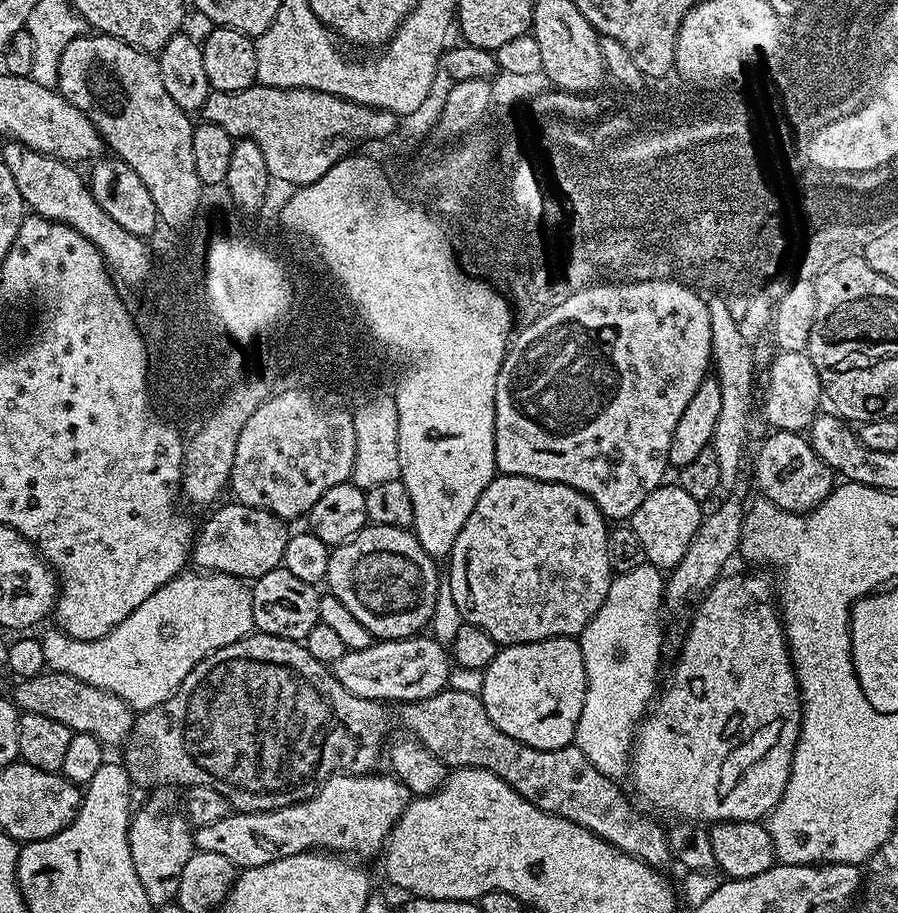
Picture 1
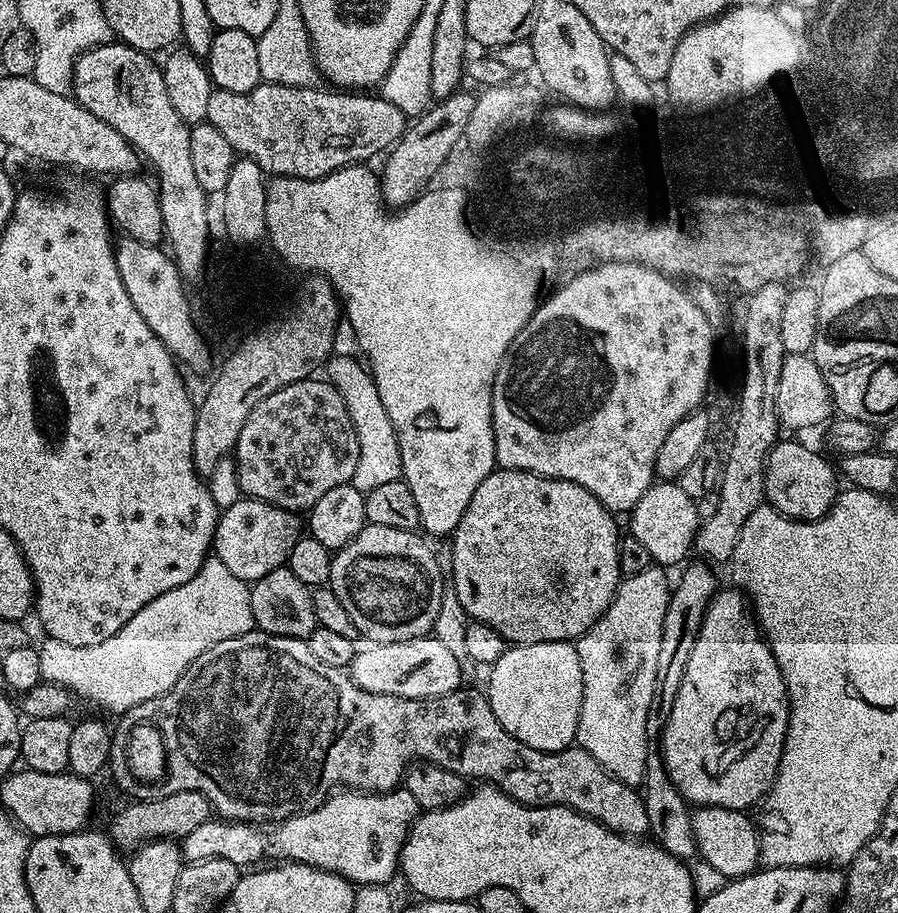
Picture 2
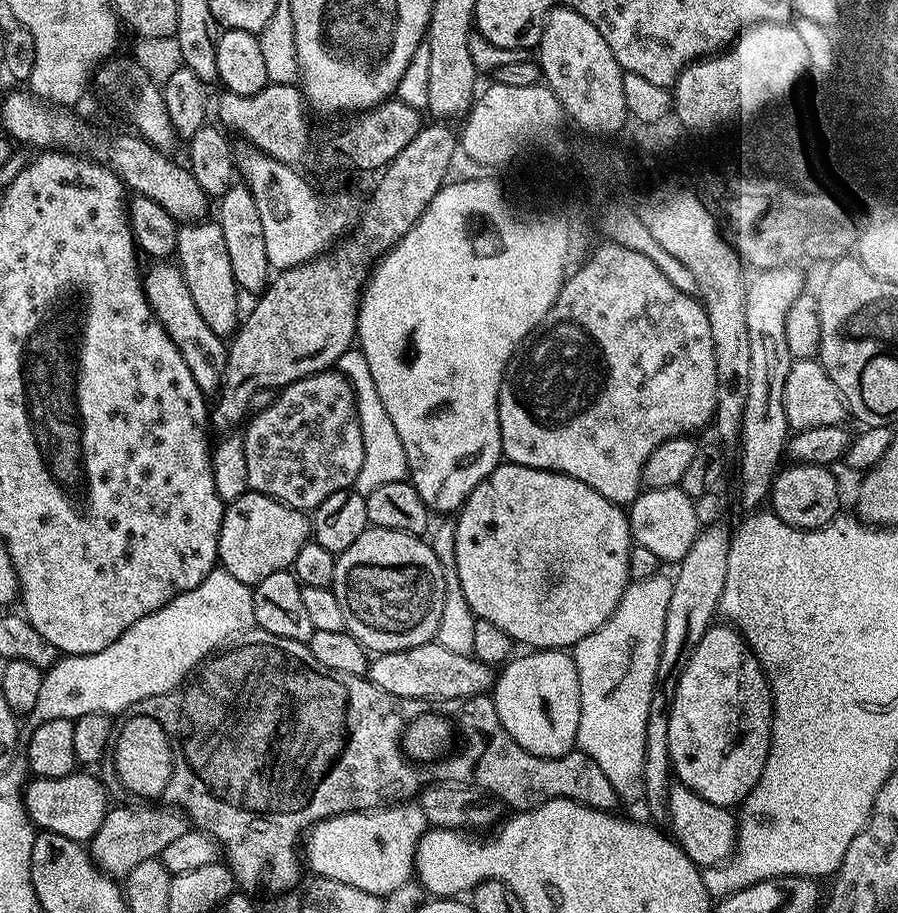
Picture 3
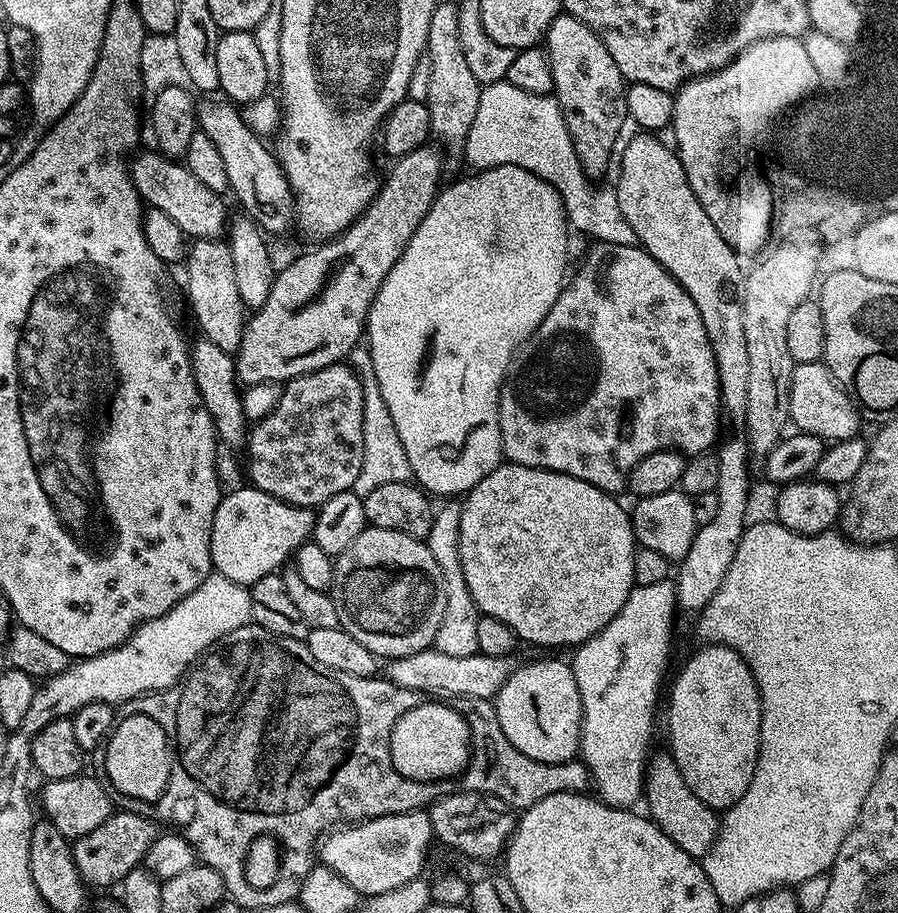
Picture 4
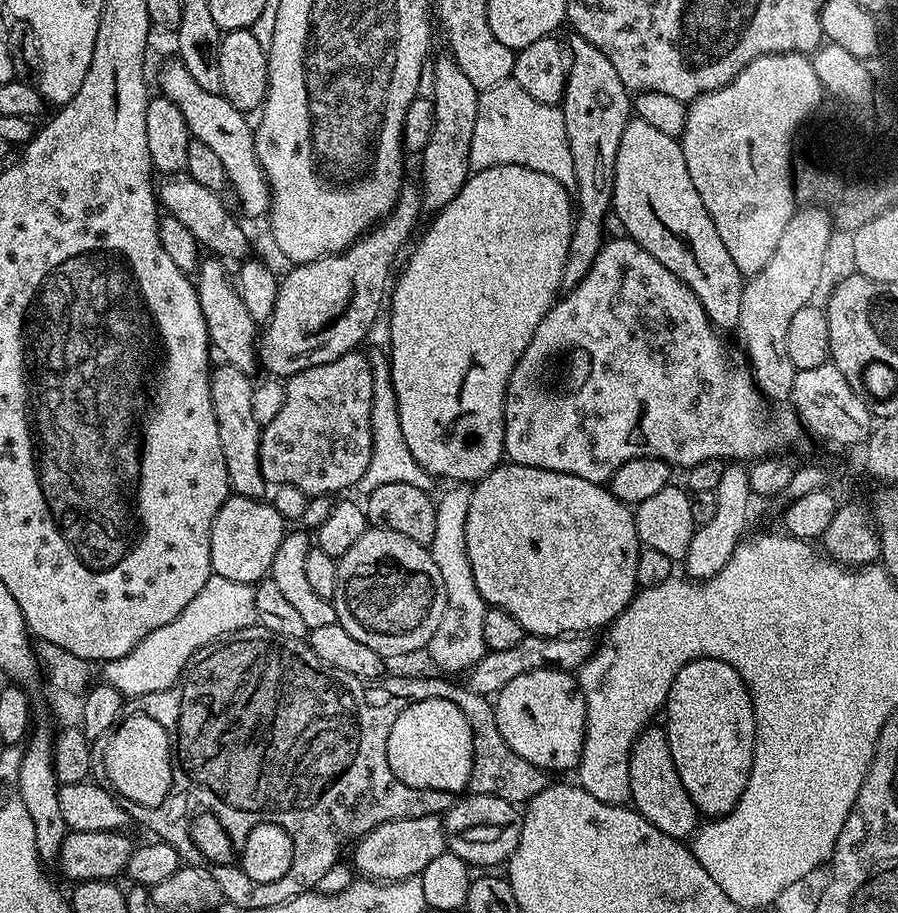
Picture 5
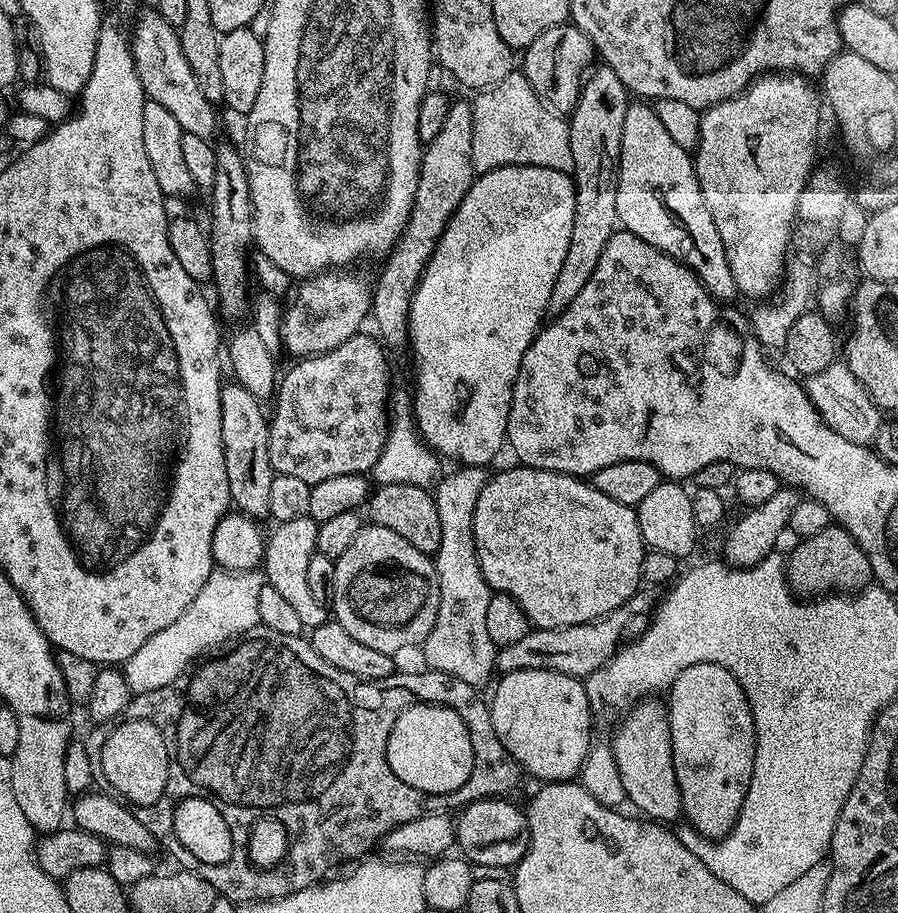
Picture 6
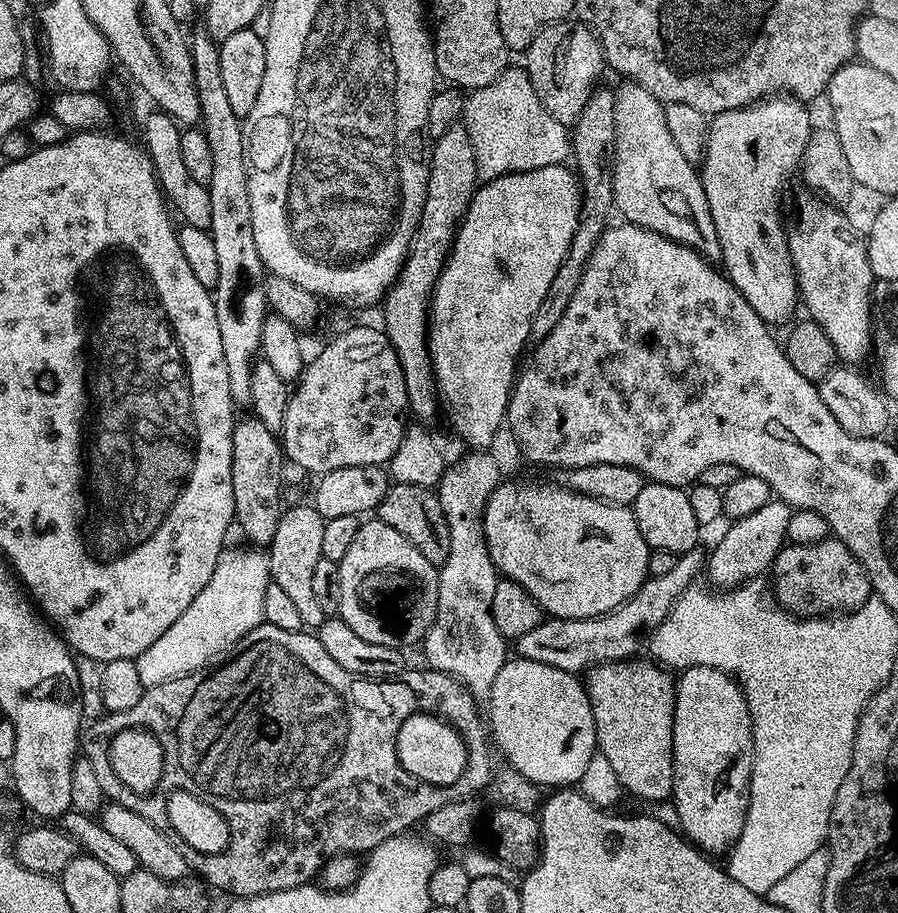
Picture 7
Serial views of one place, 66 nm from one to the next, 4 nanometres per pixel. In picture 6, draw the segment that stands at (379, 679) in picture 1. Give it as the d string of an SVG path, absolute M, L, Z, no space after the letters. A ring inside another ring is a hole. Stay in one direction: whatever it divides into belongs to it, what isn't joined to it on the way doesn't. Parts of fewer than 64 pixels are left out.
M638 590L626 603L618 606L618 610L585 624L565 628L532 628L526 638L497 651L495 671L503 674L514 670L554 670L558 674L587 678L594 674L594 670L610 662L621 644L629 638L642 635L648 629L658 603L658 596L652 592L655 591Z

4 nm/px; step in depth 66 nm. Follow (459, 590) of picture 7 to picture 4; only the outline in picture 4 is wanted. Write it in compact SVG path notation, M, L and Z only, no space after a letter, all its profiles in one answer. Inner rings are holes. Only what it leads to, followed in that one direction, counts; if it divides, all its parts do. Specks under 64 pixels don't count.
M444 502L435 509L430 526L430 534L426 541L430 554L434 554L434 562L438 562L438 570L442 570L442 578L446 586L446 614L442 614L442 626L438 626L438 634L434 645L435 651L450 654L453 658L466 658L478 652L478 622L481 612L476 609L474 598L470 598L470 590L466 586L466 578L462 574L462 562L458 554L458 526L460 525L460 504Z

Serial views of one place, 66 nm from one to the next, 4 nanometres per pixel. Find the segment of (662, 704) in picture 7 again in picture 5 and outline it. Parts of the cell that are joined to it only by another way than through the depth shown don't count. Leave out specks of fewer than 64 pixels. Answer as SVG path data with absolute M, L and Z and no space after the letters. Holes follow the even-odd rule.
M649 726L641 732L630 754L630 804L662 834L670 834L681 842L687 841L698 827L698 813L670 754L668 733L663 727Z

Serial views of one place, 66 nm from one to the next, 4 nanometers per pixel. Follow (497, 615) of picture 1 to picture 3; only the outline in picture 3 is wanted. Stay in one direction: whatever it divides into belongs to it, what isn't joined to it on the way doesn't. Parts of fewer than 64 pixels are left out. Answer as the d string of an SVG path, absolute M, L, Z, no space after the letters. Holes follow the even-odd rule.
M501 462L496 469L486 477L466 498L466 502L459 508L455 517L456 537L454 538L454 554L456 555L456 569L458 570L458 582L462 582L462 594L470 606L470 610L477 620L494 622L498 630L510 634L510 638L517 645L528 644L532 650L568 650L586 634L594 634L610 614L618 606L622 594L630 583L628 578L628 563L630 562L630 550L633 546L632 531L628 525L627 511L621 505L610 502L598 494L586 482L578 482L578 478L570 478L561 472L547 472L541 468L527 468L521 464Z

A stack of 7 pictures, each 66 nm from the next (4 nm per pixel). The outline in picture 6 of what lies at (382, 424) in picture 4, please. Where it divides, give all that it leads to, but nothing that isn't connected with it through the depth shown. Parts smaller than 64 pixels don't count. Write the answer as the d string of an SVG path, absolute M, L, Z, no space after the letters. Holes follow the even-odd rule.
M404 388L391 393L390 419L388 421L388 437L382 446L382 454L378 454L378 462L374 462L370 476L377 485L405 484L406 486L422 486L432 490L440 483L441 457L425 444L424 439L416 431L414 400Z

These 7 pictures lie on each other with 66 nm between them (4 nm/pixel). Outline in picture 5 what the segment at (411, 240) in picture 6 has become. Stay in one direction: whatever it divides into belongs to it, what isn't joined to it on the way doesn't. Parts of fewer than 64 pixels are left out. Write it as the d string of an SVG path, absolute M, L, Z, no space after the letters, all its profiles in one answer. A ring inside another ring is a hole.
M444 54L437 64L431 65L431 69L434 74L434 94L430 97L434 106L433 129L422 153L424 161L420 164L418 187L423 207L439 210L445 208L468 181L470 138L474 138L474 118L478 114L480 92L474 82L462 74L458 62L454 62L451 55Z

